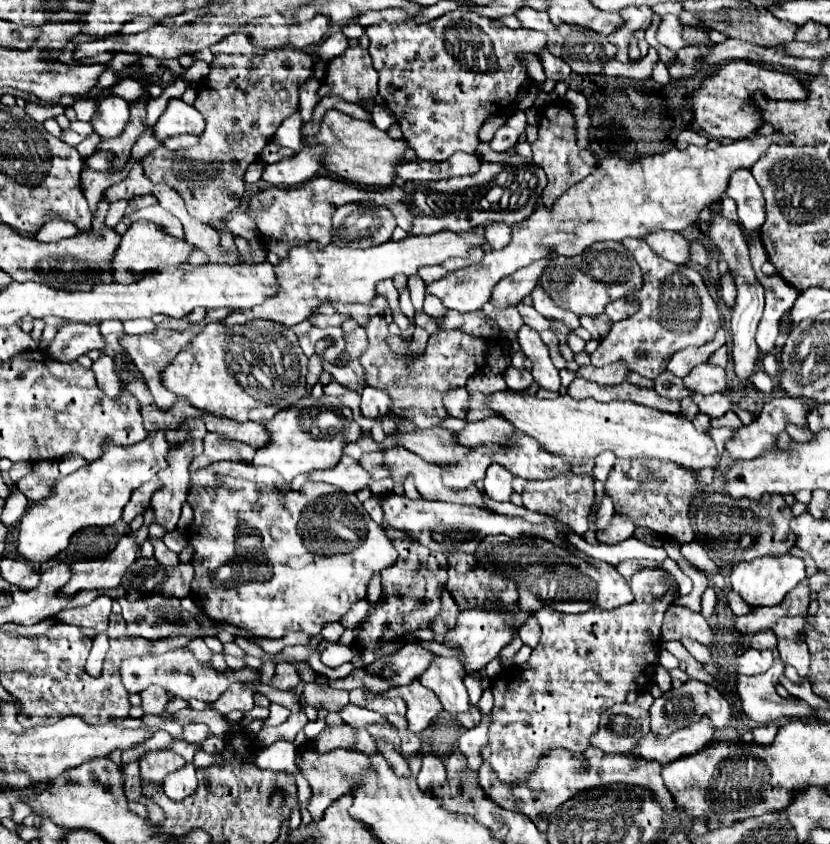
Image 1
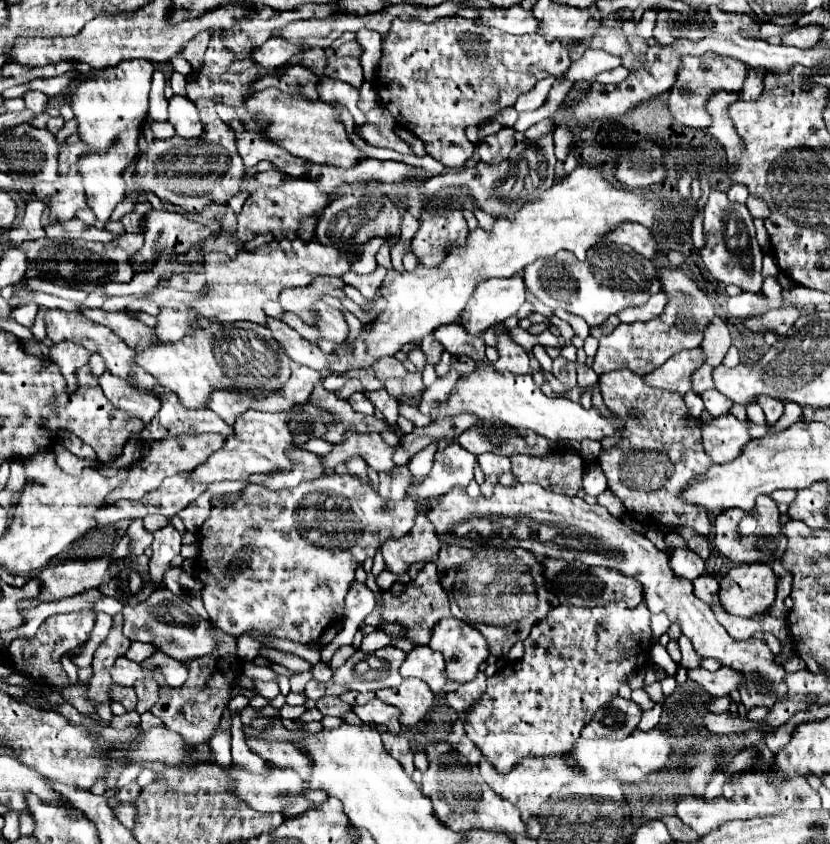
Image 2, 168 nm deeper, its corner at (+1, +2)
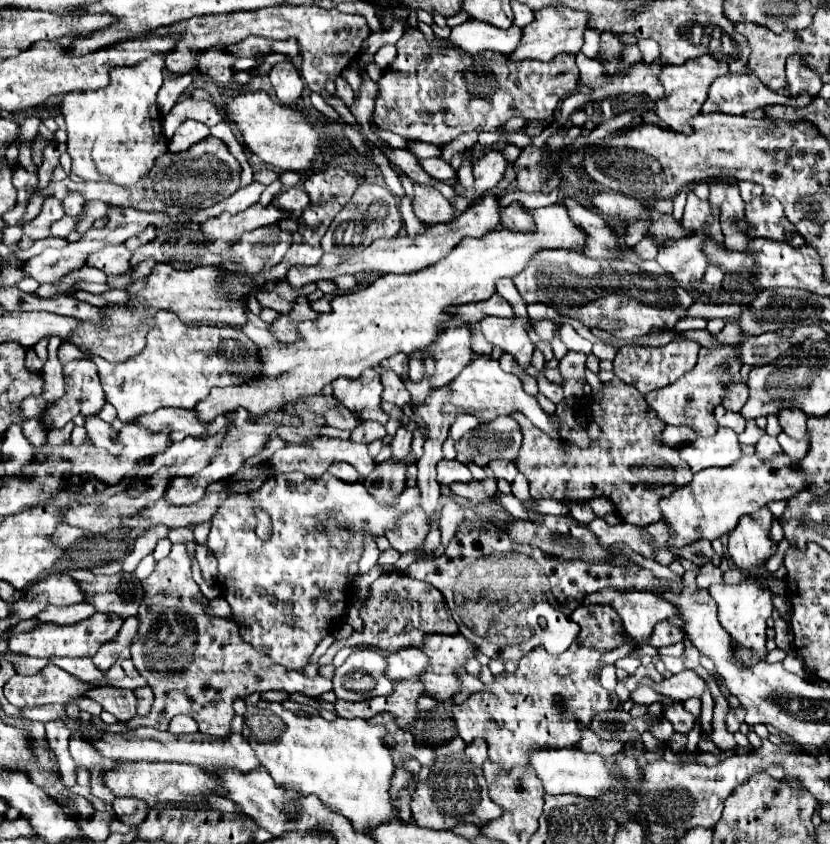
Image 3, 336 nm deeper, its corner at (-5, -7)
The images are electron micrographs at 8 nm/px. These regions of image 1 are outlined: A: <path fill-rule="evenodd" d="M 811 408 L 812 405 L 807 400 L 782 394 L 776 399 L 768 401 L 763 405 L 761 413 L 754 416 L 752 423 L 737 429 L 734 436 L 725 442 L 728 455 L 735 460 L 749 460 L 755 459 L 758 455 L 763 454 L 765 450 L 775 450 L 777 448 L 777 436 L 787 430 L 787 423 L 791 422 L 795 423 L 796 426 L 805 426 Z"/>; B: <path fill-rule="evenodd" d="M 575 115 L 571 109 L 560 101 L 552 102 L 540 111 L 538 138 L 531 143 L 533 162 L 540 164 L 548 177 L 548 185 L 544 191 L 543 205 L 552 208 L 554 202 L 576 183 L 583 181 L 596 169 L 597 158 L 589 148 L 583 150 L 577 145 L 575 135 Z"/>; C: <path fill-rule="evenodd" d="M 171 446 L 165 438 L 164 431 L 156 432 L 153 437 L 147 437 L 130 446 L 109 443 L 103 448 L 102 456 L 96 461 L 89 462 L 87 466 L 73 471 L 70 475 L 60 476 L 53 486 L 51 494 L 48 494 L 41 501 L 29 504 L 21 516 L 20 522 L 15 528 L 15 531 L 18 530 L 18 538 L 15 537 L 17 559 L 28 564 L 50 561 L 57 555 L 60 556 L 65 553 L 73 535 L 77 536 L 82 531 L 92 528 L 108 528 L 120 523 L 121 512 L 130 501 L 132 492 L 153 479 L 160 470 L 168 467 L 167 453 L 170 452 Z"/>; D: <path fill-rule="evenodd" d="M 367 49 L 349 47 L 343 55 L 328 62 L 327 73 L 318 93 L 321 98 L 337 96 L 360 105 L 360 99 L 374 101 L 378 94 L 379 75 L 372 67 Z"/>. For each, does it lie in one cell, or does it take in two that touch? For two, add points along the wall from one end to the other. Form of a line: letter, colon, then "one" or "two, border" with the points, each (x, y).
A: one
B: one
C: one
D: one

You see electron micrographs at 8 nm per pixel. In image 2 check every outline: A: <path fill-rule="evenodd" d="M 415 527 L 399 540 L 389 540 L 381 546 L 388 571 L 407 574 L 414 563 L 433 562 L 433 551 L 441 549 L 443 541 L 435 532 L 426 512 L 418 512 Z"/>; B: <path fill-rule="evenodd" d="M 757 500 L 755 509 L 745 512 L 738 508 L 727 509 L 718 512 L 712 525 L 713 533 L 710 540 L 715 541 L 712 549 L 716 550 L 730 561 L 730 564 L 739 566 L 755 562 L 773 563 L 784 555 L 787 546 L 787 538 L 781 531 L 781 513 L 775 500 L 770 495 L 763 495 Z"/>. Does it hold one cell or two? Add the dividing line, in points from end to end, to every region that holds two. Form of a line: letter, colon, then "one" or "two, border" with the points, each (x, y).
A: one
B: one

